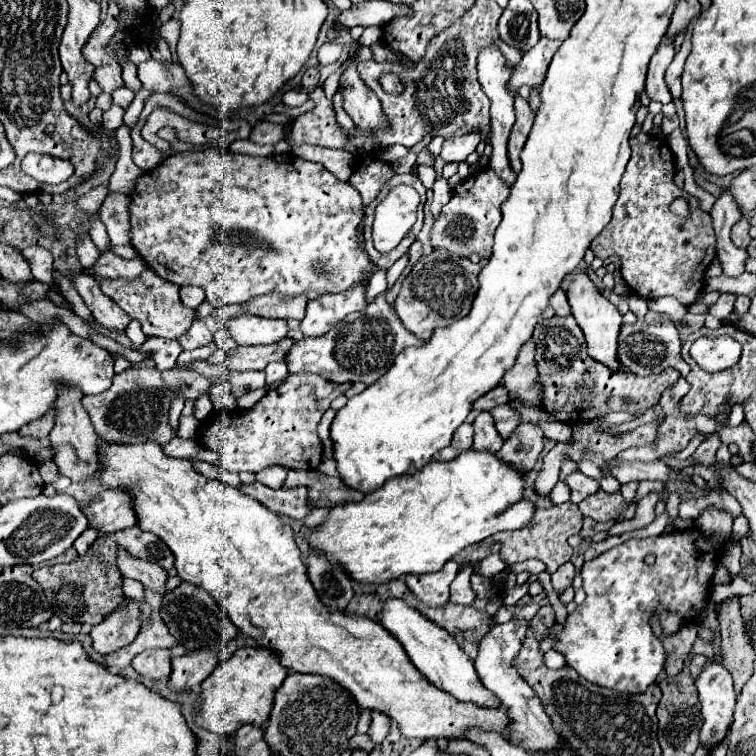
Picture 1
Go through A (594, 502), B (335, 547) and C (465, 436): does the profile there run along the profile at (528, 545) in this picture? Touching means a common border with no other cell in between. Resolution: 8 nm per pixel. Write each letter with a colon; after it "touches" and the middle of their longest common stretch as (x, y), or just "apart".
A: touches (580, 511)
B: touches (510, 530)
C: apart

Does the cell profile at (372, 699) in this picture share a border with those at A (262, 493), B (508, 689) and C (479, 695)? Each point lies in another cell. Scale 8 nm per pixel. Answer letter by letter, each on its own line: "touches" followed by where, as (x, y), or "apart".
A: touches (258, 501)
B: touches (507, 717)
C: touches (425, 676)

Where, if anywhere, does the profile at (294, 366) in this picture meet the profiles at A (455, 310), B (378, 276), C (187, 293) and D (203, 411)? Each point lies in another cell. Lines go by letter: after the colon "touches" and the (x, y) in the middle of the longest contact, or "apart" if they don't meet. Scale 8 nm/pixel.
A: touches (402, 321)
B: touches (375, 296)
C: apart
D: apart

